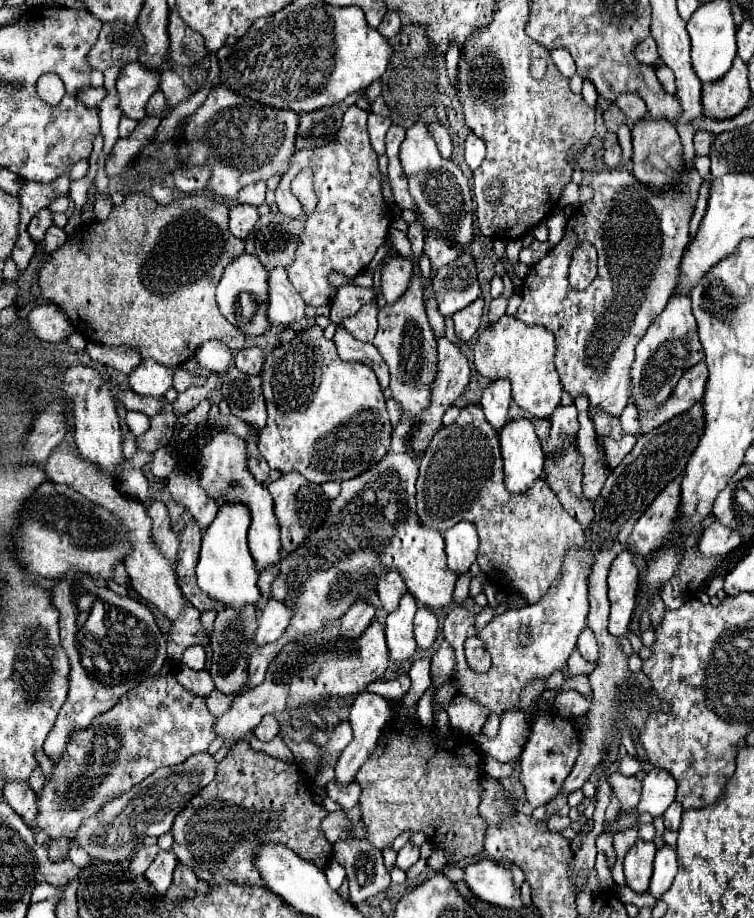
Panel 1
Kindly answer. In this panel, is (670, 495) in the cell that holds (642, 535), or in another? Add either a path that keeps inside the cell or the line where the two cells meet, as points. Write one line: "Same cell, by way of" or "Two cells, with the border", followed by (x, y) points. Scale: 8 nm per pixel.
Same cell, by way of (659, 527)

